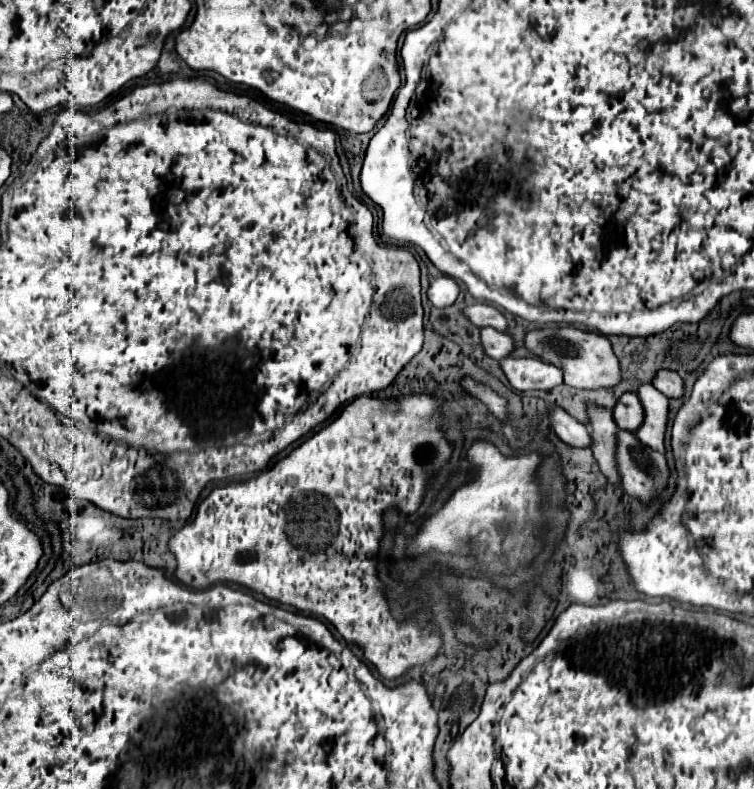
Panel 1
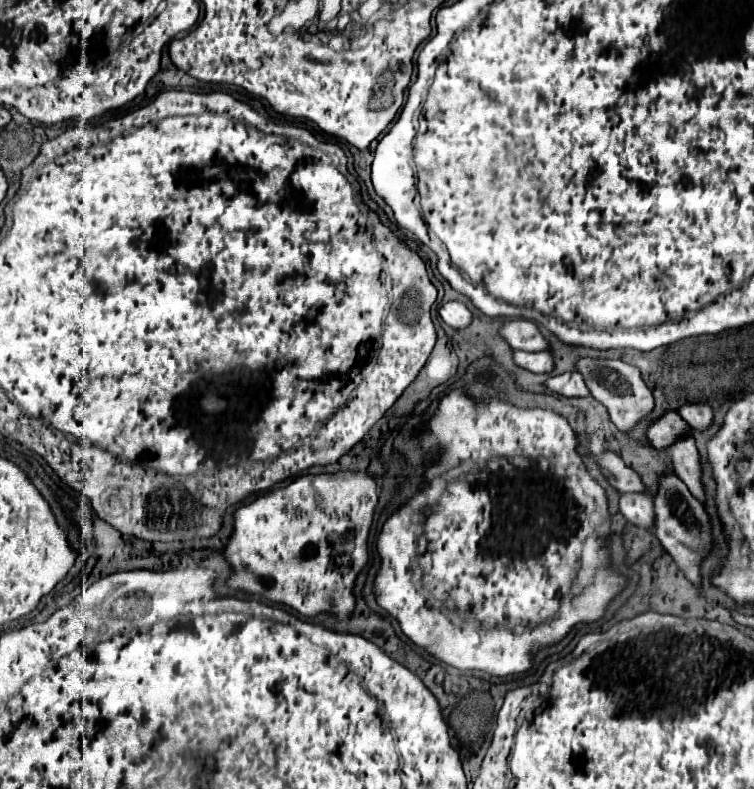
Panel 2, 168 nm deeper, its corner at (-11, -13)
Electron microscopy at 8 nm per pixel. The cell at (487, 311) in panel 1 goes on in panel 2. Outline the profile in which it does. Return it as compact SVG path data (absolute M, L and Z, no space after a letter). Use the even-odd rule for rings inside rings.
M510 320L504 322L500 328L500 334L508 340L508 344L514 350L526 350L526 352L540 352L548 350L550 342L542 336L538 326L532 320Z

